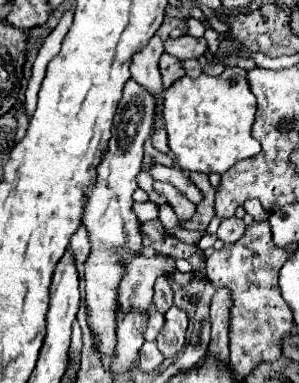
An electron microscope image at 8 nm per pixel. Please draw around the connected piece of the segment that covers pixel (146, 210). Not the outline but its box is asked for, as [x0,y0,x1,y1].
[133,202,159,222]

